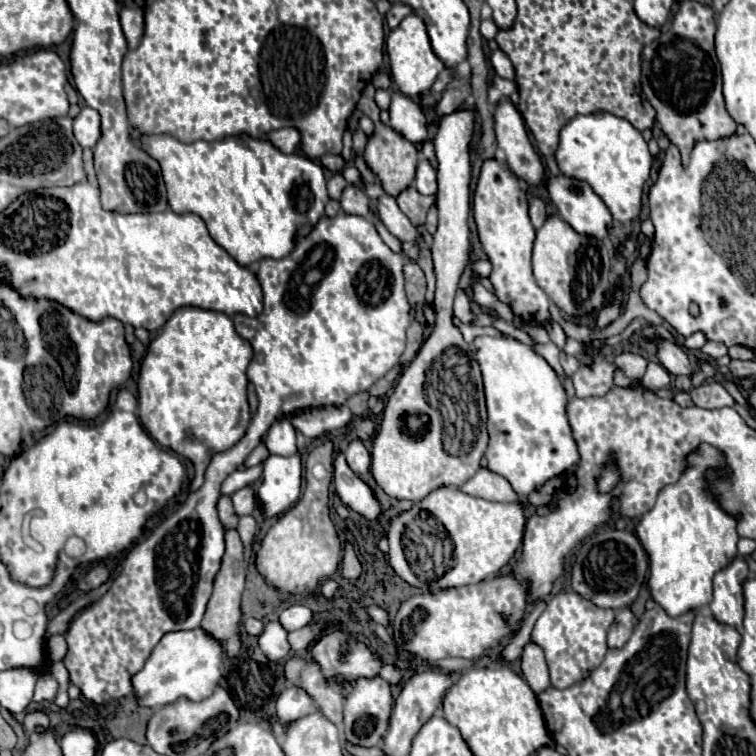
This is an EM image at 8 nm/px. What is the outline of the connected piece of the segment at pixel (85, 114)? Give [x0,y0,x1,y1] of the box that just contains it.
[73,106,101,148]

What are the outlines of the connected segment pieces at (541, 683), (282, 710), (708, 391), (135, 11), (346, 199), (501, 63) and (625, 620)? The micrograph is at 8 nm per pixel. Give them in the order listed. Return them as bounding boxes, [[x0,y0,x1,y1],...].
[[521,642,551,694],[276,686,317,724],[689,380,735,408],[121,8,143,50],[341,186,369,218],[491,48,515,80],[607,608,635,648]]

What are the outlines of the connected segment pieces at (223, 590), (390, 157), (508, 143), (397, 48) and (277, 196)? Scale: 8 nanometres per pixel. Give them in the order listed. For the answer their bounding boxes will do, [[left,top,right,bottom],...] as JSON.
[[201,530,245,656],[359,108,419,198],[495,102,545,186],[387,14,443,96],[135,136,329,268]]

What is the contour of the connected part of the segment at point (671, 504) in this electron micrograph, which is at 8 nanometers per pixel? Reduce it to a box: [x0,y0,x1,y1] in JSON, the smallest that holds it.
[635,444,737,618]

